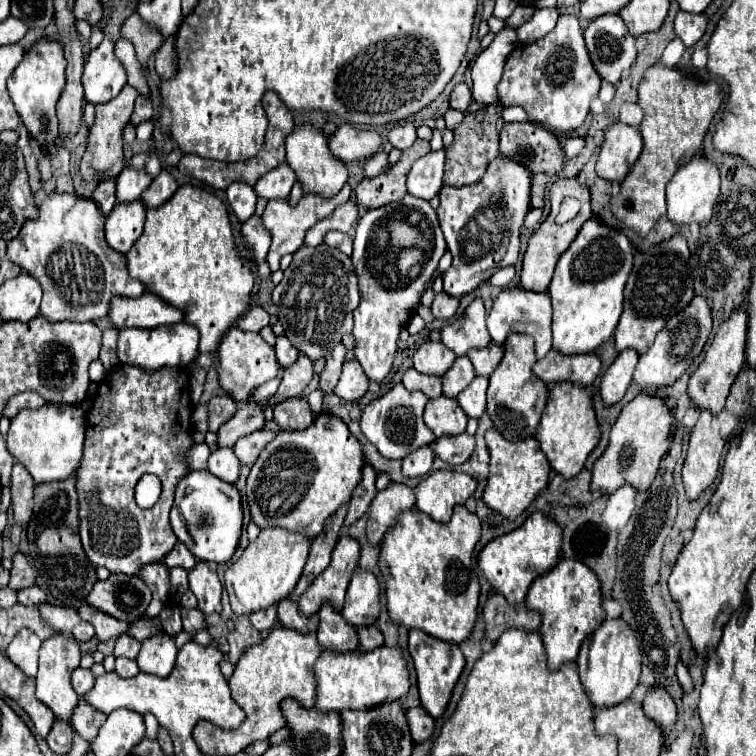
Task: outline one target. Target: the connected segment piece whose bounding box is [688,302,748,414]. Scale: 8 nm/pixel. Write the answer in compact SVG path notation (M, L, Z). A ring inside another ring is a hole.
M744 302L740 308L736 308L730 314L730 318L724 322L724 326L718 328L718 332L706 352L704 362L690 376L688 394L698 408L712 410L712 414L718 414L718 410L724 406L730 386L736 380L736 376L744 364L744 358L746 358L746 332L748 332L748 306Z

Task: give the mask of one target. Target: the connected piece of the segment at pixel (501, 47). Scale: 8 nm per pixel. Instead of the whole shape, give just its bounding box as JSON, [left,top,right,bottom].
[472,26,518,104]

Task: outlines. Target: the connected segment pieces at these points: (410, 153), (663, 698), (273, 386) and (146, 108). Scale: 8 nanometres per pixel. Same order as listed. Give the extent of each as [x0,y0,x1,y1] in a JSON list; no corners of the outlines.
[[356,140,430,208],[642,688,676,736],[252,368,282,402],[132,96,152,126]]

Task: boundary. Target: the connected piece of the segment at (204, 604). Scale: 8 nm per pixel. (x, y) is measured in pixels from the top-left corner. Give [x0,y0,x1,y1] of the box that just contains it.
[188,562,222,614]

